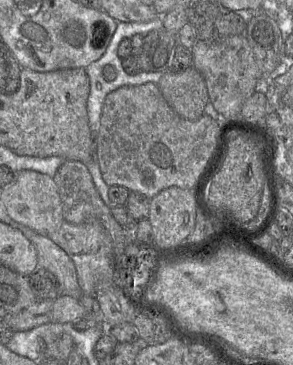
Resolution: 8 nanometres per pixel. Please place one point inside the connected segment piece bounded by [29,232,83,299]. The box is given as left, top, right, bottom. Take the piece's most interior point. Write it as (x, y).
(50, 256)

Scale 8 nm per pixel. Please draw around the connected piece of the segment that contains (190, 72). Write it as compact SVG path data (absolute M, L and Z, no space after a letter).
M190 67L178 73L164 72L157 85L169 107L181 118L194 121L203 115L209 98L205 81L195 68Z

